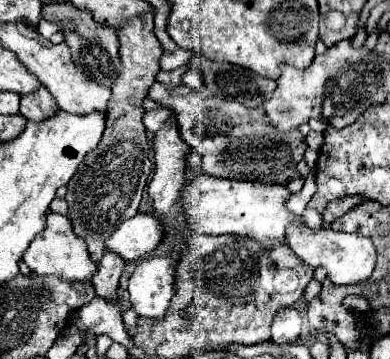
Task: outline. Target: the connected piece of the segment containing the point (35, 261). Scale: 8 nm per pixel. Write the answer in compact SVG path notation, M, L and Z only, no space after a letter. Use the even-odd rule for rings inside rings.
M49 211L47 215L47 227L33 243L27 247L23 261L29 265L29 269L37 275L55 275L67 283L79 283L79 281L91 281L93 275L97 273L97 263L91 259L87 245L81 237L73 235L73 225L67 217Z

